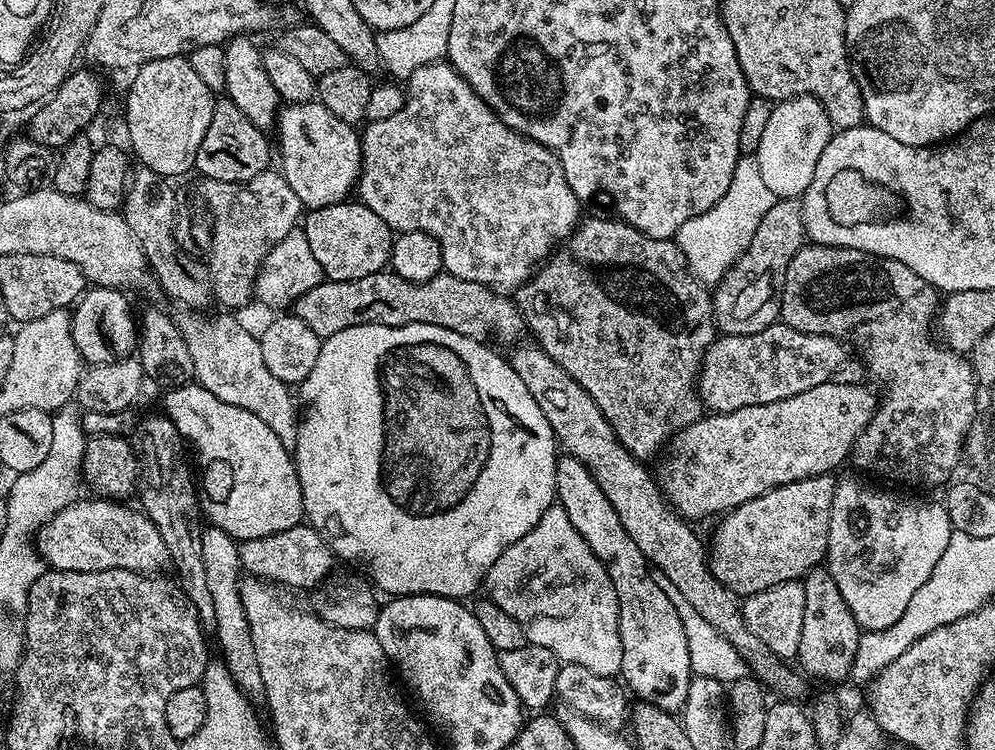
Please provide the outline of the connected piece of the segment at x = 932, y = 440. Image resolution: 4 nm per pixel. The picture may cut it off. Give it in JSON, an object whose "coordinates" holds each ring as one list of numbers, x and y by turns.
{"coordinates":[[805,243,804,247,794,254,790,262,790,270,786,270,786,286,782,286,782,302,780,303,780,320,789,324,794,330,802,330,806,334,822,334,835,340,844,341,845,345,857,348,861,352,862,361,869,377,877,376,884,383,884,396,879,397,876,412,870,418,866,430,856,439,856,445,852,448,851,463,856,463,864,472,877,472,884,480,893,480,896,484,909,484,912,488,936,488,939,484,947,485,956,475,956,467,960,464,960,455,966,452,968,433,973,431,976,420,976,391,978,385,976,377,972,374,971,363,961,353,951,352,943,343,934,341,928,337,928,331,933,331,934,321,938,316,938,309,942,303,938,295,938,289,930,282,918,278,910,266,902,266,902,262,871,256,869,252,854,250,853,248,831,248,825,244]]}

